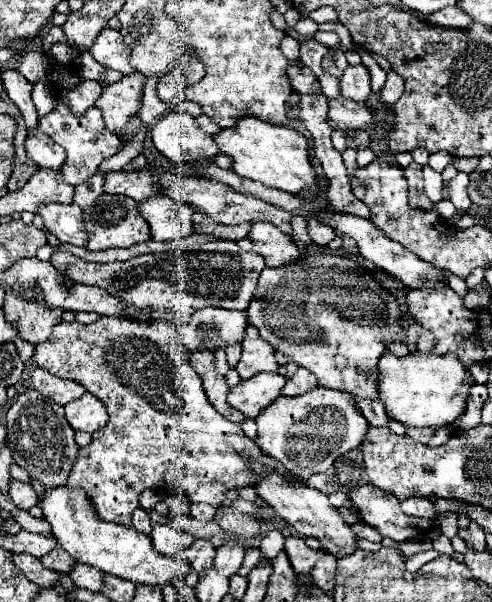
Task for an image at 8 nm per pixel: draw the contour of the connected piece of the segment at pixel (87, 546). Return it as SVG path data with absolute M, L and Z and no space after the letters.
M49 487L45 489L39 505L43 509L43 517L51 525L51 533L57 543L79 563L87 563L103 573L129 579L135 585L163 585L175 577L185 577L191 571L187 563L179 563L173 557L163 557L161 553L155 553L151 539L139 533L135 527L101 521L83 489Z

